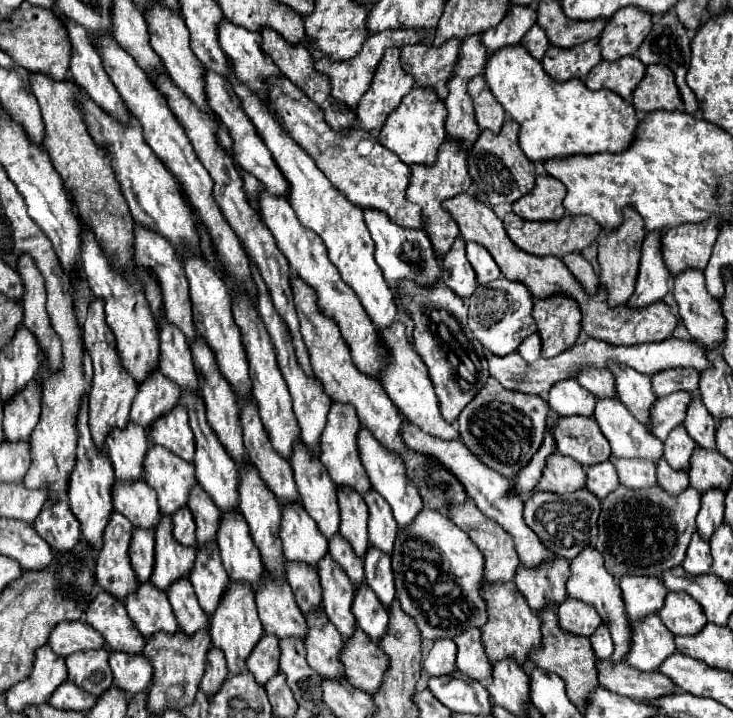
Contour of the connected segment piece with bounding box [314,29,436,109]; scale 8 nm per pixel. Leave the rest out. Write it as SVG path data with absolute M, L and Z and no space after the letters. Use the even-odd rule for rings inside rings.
M390 29L390 31L380 31L380 33L374 33L374 35L370 35L370 37L366 39L366 43L362 45L362 51L360 51L356 57L352 57L352 59L348 59L348 61L332 61L330 57L324 55L324 57L316 59L314 67L316 67L320 73L324 73L324 75L330 77L330 81L332 81L332 97L338 99L338 101L342 101L342 103L346 103L348 107L356 109L358 99L360 99L362 93L366 93L366 89L370 87L370 81L372 81L372 77L374 77L374 71L376 71L376 67L378 67L382 55L384 55L384 51L386 51L386 47L394 47L394 45L396 45L396 47L402 47L402 45L406 45L406 43L428 41L430 37L434 37L434 33L436 33L434 29L430 29L430 31L420 31L420 29Z

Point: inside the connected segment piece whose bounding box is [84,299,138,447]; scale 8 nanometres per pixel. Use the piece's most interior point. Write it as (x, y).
(109, 400)

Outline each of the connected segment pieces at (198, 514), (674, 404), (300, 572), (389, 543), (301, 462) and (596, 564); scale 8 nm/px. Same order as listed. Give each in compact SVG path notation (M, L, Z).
M198 485L190 493L188 509L192 511L194 521L196 521L196 545L194 547L200 549L206 543L216 541L222 513L216 509L216 505L208 497L208 493L204 493Z
M676 391L668 397L658 399L654 403L654 409L652 409L652 429L650 429L650 433L656 435L658 439L666 441L668 433L674 427L682 425L686 409L692 401L694 401L694 395L686 393L686 391Z
M304 563L286 565L286 581L292 587L294 599L304 615L322 609L322 589L318 573Z
M374 489L364 495L364 501L370 509L368 517L370 545L390 555L394 551L394 541L398 535L398 525L390 513L390 505L386 505L386 501L382 501L382 497L378 497Z
M298 443L296 447L298 449L294 449L294 457L292 457L290 463L292 463L292 469L294 469L294 479L296 479L296 485L298 485L298 493L302 493L300 495L302 505L304 505L306 513L316 521L320 533L326 535L326 539L330 541L338 533L338 525L340 525L338 499L336 499L338 485L334 481L330 481L330 477L326 473L326 467L320 463L320 459L312 457L302 443Z
M586 547L582 553L578 553L578 557L574 557L570 561L570 579L568 579L566 589L568 589L572 599L584 601L584 603L592 605L598 611L598 615L602 617L604 625L610 629L612 641L614 641L614 653L612 653L610 661L614 665L622 663L626 659L626 653L630 651L630 629L632 629L632 623L626 617L626 607L624 607L624 601L622 601L622 591L618 587L618 581L614 577L610 577L610 573L604 567L604 557L596 549Z

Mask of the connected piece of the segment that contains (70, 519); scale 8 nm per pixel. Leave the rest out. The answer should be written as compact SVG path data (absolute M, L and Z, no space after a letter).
M66 501L46 505L36 517L34 529L56 553L68 553L80 539L80 525Z

